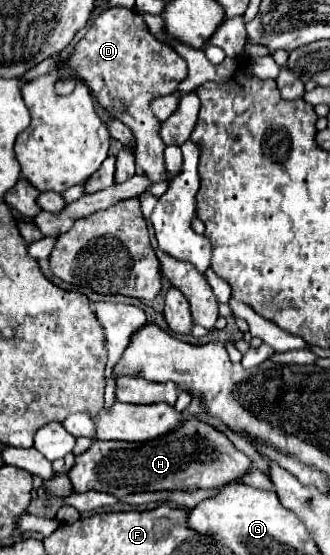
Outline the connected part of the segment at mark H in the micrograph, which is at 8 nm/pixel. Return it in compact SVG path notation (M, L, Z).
M186 416L178 430L154 438L152 442L116 442L116 440L94 440L92 446L76 456L74 468L68 472L76 492L98 490L108 492L116 498L134 492L158 492L158 490L194 490L218 488L240 480L252 470L252 462L242 454L224 432Z

